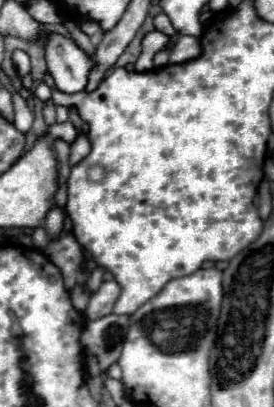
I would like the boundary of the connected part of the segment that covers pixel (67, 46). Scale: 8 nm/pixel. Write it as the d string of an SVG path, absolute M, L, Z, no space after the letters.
M60 33L44 35L44 51L48 71L54 77L56 87L62 93L84 91L88 83L88 73L92 69L92 59L68 37Z

